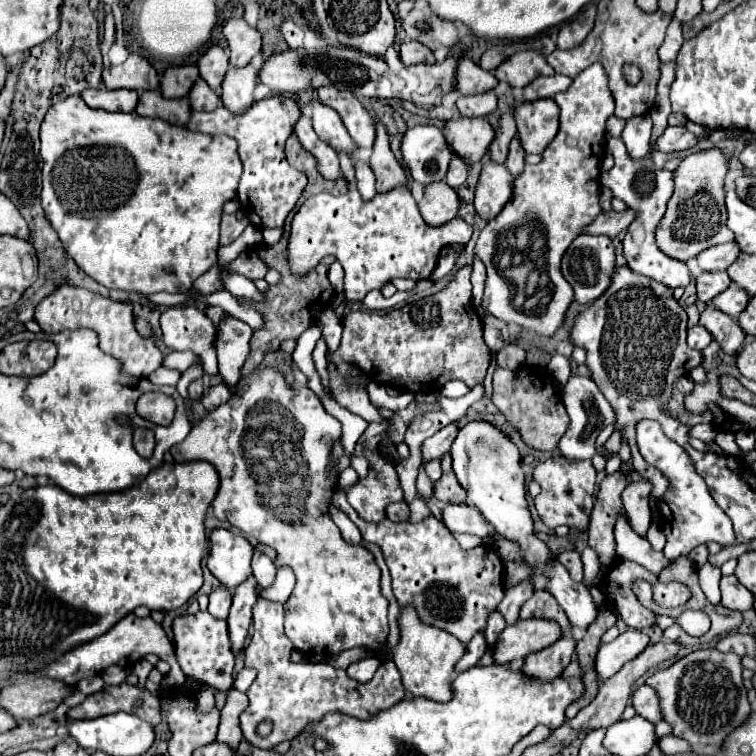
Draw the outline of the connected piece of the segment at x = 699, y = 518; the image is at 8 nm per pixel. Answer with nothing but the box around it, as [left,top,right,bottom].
[636,419,736,561]

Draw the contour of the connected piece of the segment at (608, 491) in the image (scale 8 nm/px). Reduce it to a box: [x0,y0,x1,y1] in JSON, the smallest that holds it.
[588,471,626,565]

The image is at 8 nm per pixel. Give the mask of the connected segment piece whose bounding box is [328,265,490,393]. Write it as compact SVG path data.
M464 265L436 295L406 303L384 315L370 311L348 313L342 319L342 343L338 351L328 355L328 361L354 363L368 379L410 393L436 393L452 379L464 381L470 389L484 383L490 353L482 339L482 321L472 305L470 273L472 265Z

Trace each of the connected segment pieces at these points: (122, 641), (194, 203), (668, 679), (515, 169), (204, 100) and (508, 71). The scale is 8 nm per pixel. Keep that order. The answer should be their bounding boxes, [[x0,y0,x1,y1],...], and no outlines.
[[42,613,176,685],[42,97,242,295],[646,649,750,755],[506,137,524,177],[188,79,220,111],[494,51,554,87]]

